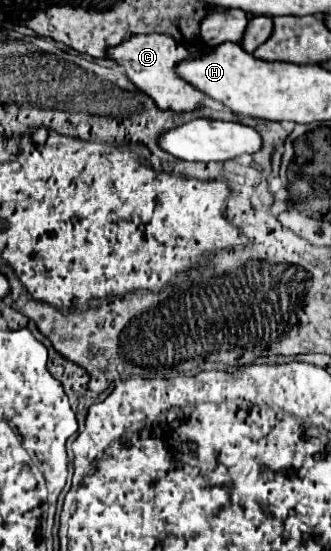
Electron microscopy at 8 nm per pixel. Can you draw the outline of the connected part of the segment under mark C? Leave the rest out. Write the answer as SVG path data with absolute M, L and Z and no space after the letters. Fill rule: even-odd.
M153 33L153 35L133 35L125 43L107 51L107 55L109 55L109 59L113 59L115 63L119 63L125 69L127 77L141 91L145 91L149 97L155 99L159 109L169 109L169 111L181 113L181 111L195 111L197 107L201 107L205 95L175 73L175 67L183 59L191 57L191 53L181 43L177 43L175 39L171 39L167 35L157 35L157 33Z

